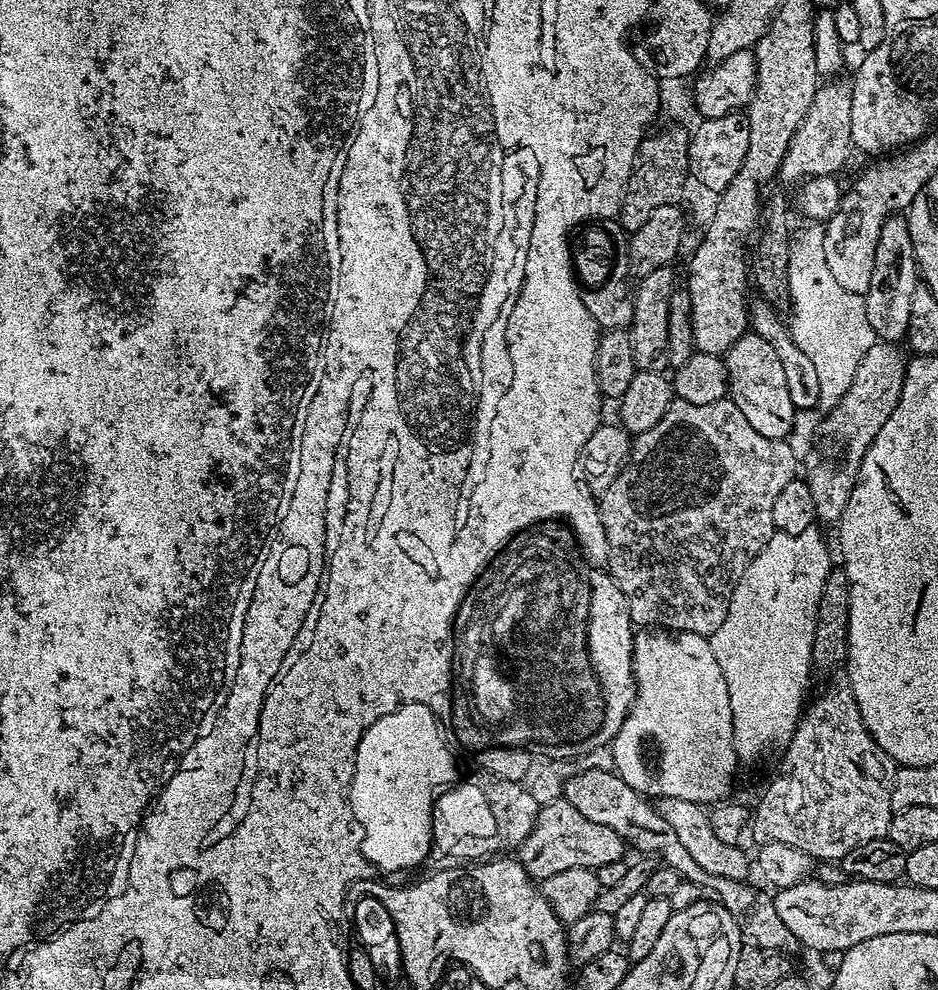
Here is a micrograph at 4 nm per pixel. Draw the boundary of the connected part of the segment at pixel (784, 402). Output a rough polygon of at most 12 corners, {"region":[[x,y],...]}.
{"region":[[745,334],[723,357],[746,422],[787,440],[798,409],[766,339]]}

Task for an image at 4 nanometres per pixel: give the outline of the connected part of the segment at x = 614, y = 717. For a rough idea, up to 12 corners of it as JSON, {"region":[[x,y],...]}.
{"region":[[593,571],[592,655],[611,738],[636,698],[634,625],[607,571]]}

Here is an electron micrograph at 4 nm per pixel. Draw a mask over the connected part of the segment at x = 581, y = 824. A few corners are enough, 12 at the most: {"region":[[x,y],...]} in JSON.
{"region":[[569,800],[537,811],[518,859],[537,881],[624,860],[626,842]]}

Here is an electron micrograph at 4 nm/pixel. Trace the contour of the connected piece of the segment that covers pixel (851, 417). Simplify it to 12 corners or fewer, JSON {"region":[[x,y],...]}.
{"region":[[872,344],[820,421],[806,473],[839,525],[862,458],[898,406],[908,360]]}

